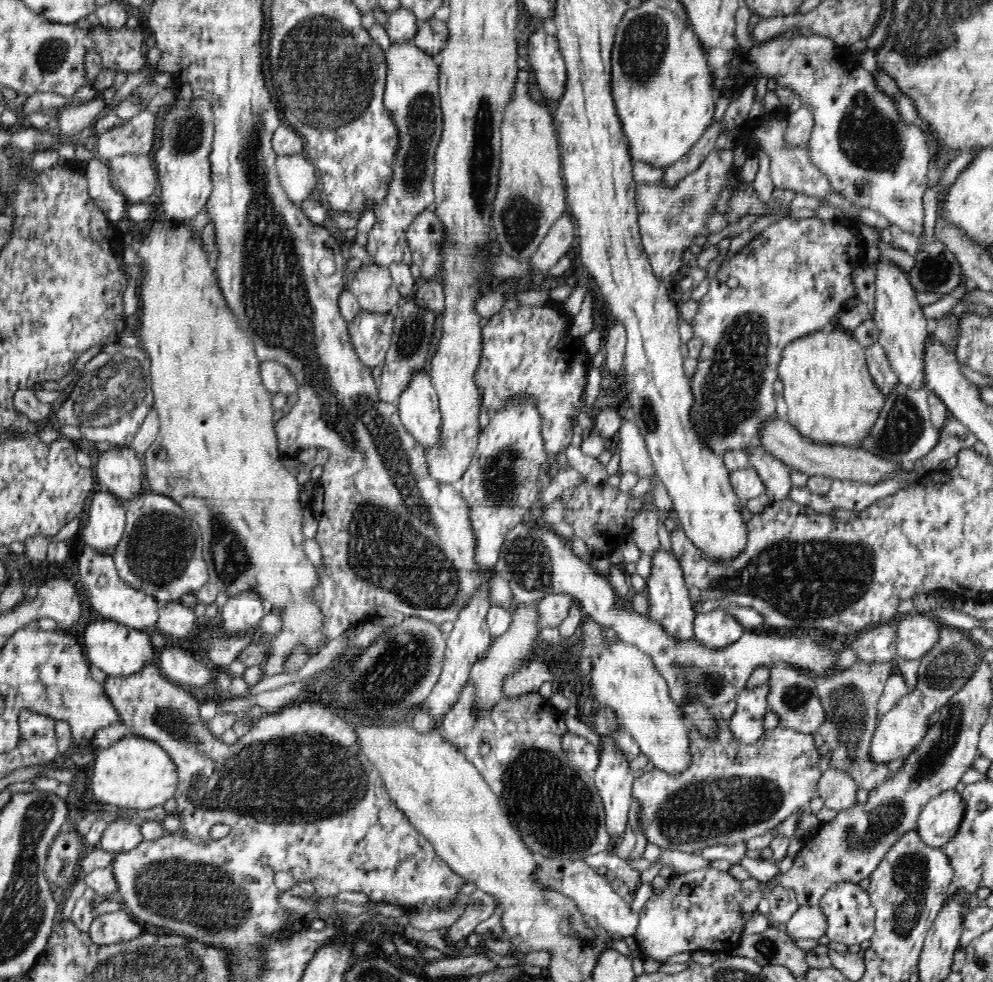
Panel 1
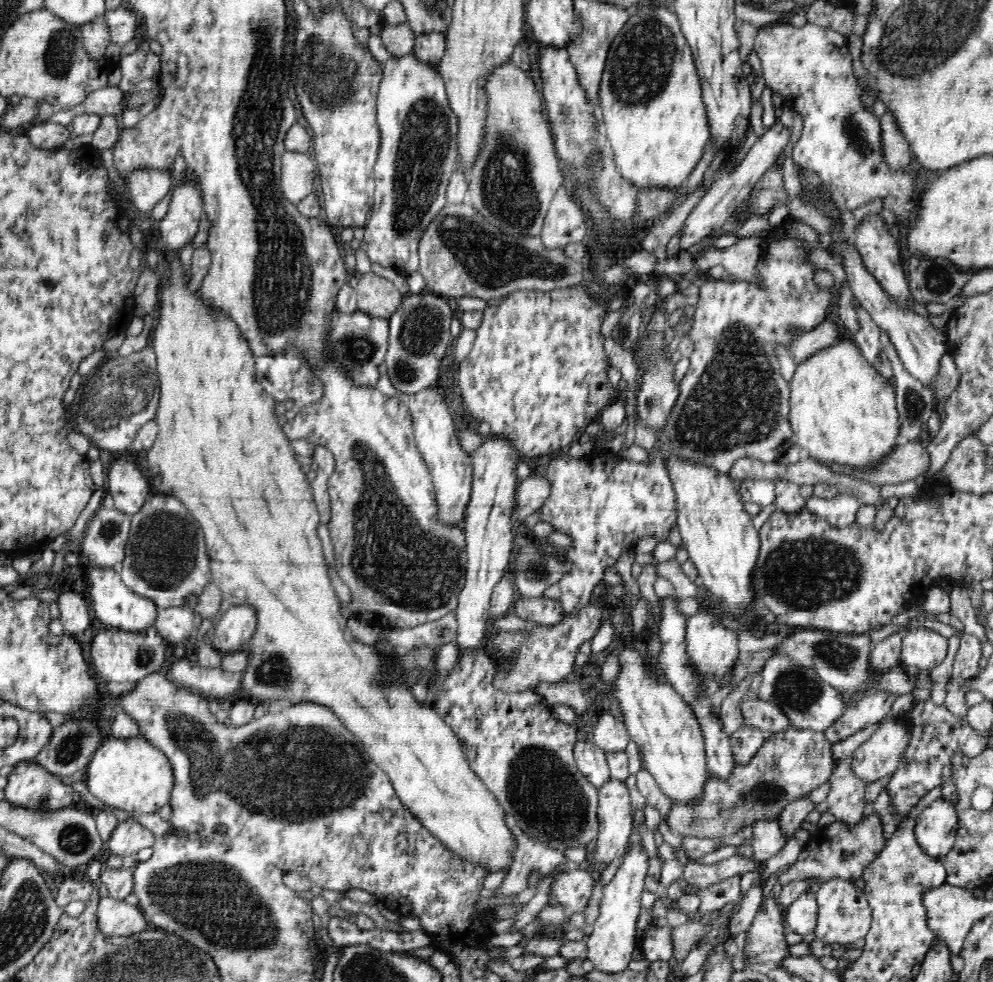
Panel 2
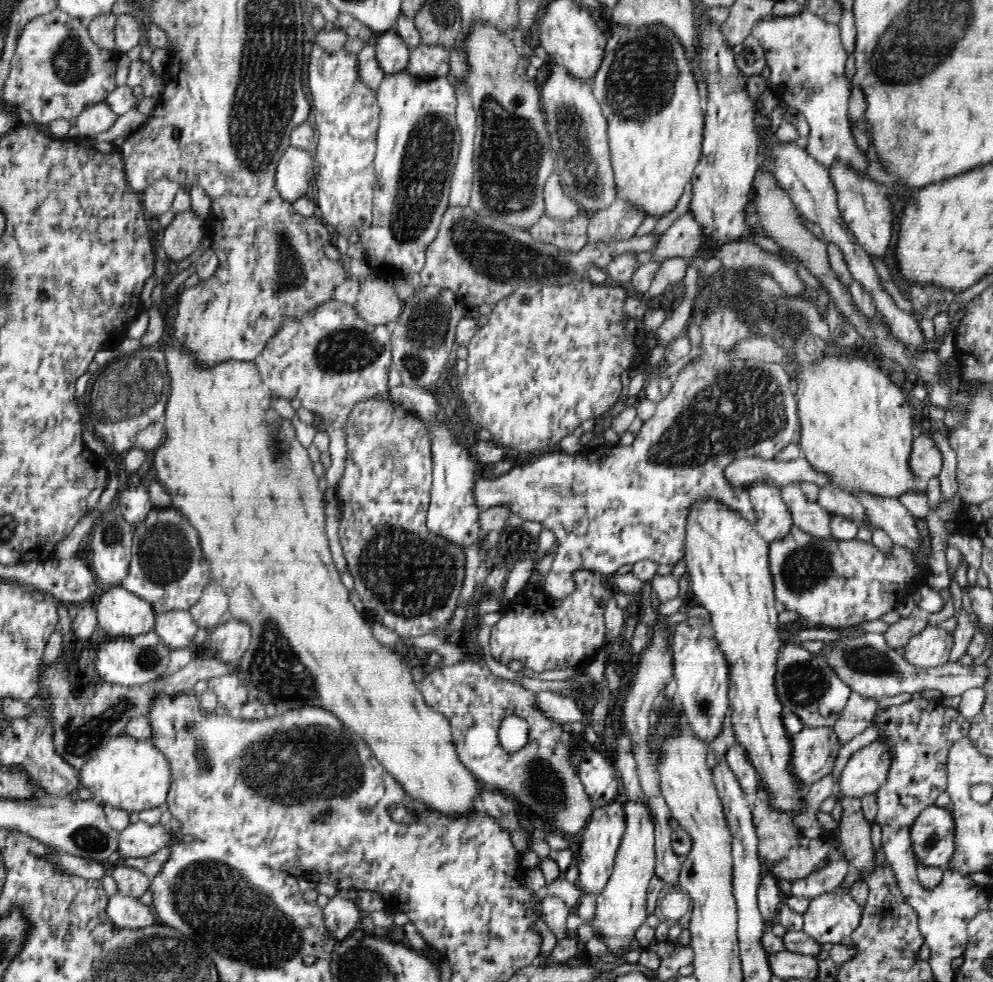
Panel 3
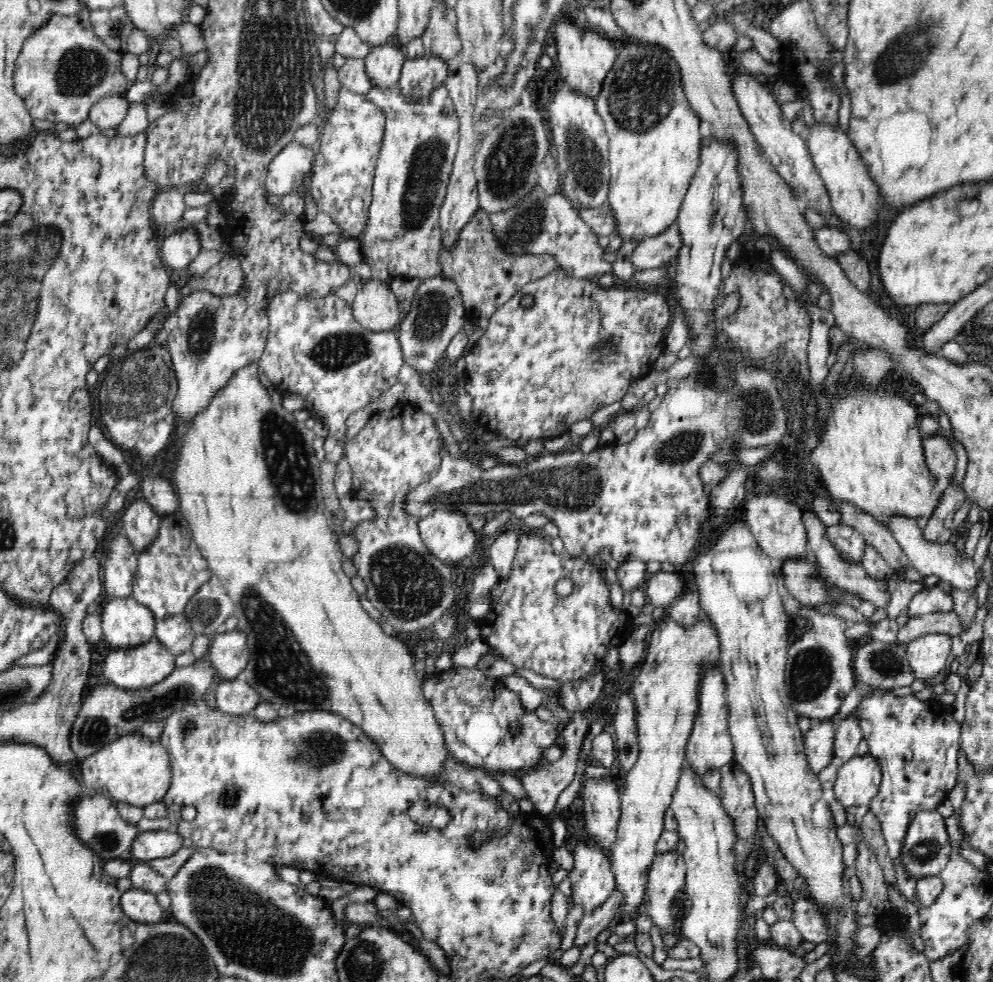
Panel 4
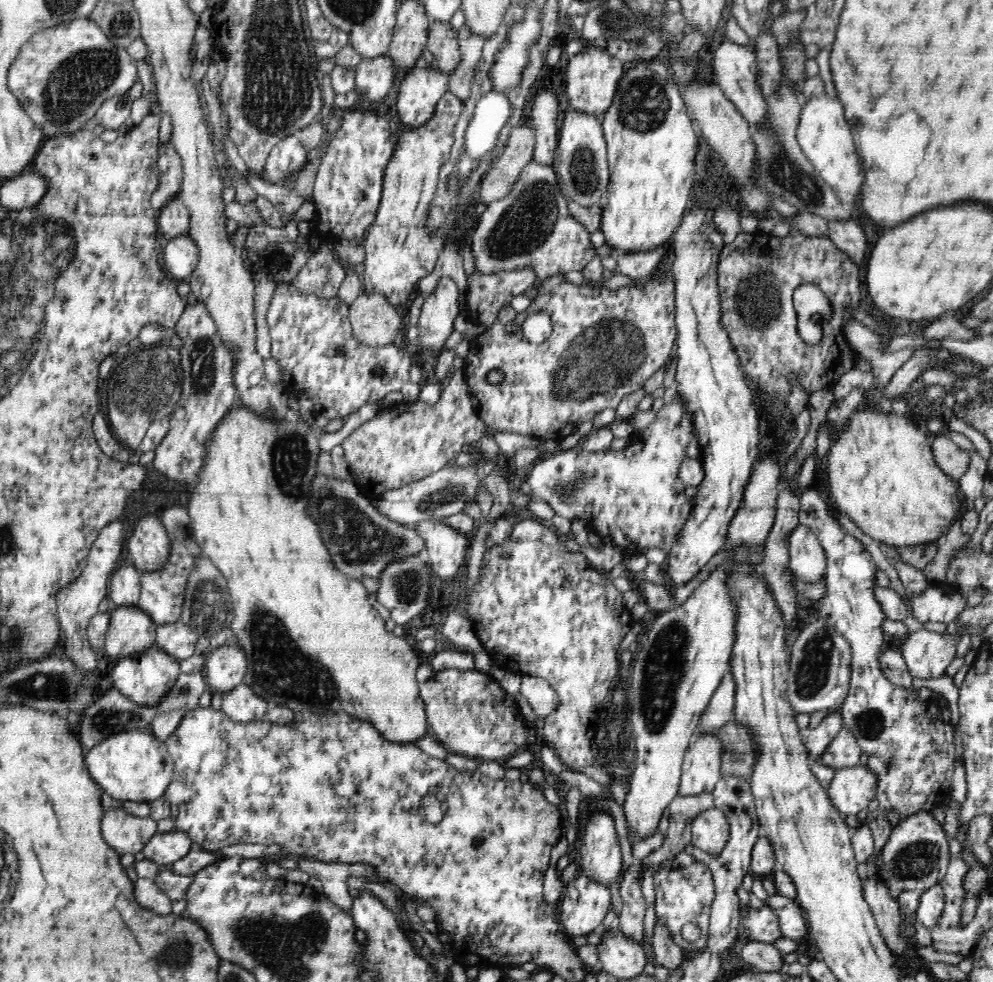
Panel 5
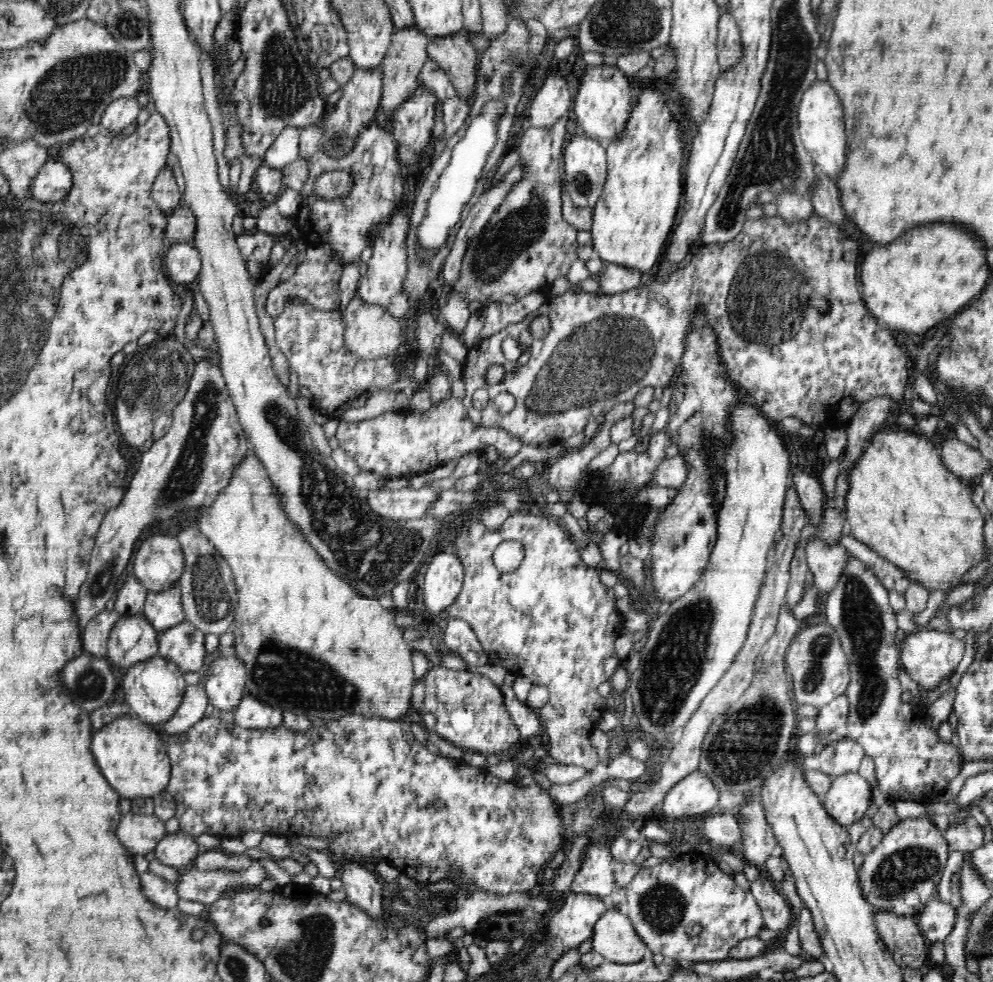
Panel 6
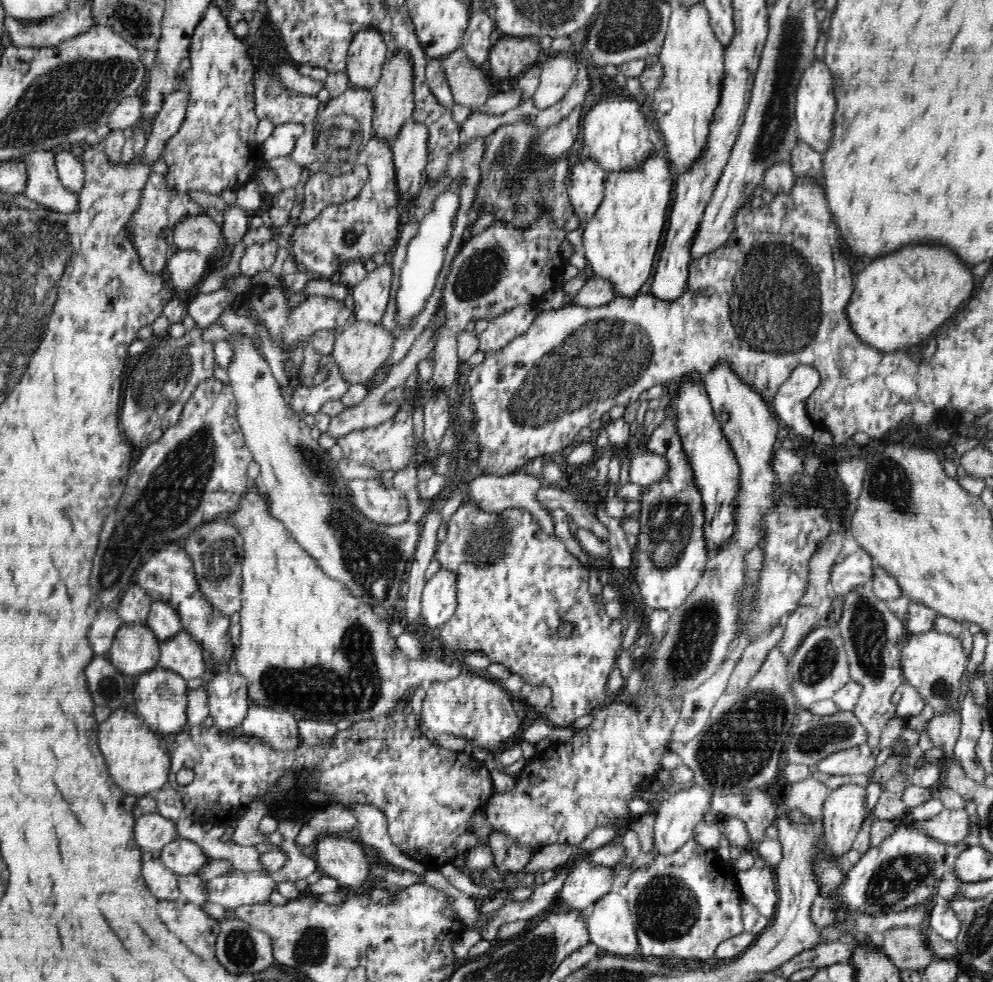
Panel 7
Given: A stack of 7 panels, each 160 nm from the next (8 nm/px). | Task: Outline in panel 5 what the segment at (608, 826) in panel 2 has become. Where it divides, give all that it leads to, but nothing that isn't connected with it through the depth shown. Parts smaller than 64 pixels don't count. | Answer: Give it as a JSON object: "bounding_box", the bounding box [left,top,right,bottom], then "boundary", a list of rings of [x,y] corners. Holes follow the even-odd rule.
{"bounding_box":[556,876,612,939],"boundary":[[[580,876],[574,881],[566,884],[566,894],[562,896],[561,907],[556,912],[560,916],[562,932],[566,934],[568,939],[575,936],[588,935],[602,925],[607,913],[612,909],[610,889],[602,884],[597,884],[592,878]]]}

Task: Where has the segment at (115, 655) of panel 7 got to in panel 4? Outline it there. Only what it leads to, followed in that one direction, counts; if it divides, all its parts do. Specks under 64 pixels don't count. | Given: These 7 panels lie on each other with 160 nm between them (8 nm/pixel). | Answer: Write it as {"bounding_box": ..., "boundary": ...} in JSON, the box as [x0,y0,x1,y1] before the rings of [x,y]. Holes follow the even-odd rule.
{"bounding_box":[100,595,155,649],"boundary":[[[132,595],[112,597],[100,608],[104,640],[114,649],[140,646],[155,636],[155,616]]]}

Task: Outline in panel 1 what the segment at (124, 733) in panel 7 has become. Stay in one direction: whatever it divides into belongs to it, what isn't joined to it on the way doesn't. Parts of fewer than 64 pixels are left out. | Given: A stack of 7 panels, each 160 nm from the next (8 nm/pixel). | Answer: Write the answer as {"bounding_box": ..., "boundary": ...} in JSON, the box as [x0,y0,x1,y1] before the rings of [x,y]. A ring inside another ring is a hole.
{"bounding_box":[91,737,177,810],"boundary":[[[122,737],[112,746],[96,753],[91,779],[94,800],[118,808],[150,810],[154,806],[162,806],[175,796],[177,768],[172,757],[158,743],[144,737]]]}

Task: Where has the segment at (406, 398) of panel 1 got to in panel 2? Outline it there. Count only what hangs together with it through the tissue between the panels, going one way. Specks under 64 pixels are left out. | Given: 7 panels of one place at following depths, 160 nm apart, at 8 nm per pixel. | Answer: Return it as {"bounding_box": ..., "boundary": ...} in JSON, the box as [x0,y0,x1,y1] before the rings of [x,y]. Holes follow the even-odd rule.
{"bounding_box":[408,387,472,526],"boundary":[[[434,387],[426,388],[409,396],[408,406],[418,450],[432,475],[437,501],[436,516],[448,525],[464,526],[465,509],[472,494],[472,461],[471,455],[462,450],[458,442],[454,420],[446,407],[444,396],[438,394]]]}

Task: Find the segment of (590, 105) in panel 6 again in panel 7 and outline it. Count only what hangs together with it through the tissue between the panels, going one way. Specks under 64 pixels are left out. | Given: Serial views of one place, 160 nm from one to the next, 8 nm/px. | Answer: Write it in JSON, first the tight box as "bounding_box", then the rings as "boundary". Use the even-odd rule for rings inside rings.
{"bounding_box":[581,90,656,173],"boundary":[[[608,90],[606,94],[588,110],[581,121],[584,148],[590,153],[590,158],[608,173],[644,164],[650,156],[656,154],[656,146],[650,141],[646,118],[640,111],[640,105],[628,94],[618,95],[612,90]]]}

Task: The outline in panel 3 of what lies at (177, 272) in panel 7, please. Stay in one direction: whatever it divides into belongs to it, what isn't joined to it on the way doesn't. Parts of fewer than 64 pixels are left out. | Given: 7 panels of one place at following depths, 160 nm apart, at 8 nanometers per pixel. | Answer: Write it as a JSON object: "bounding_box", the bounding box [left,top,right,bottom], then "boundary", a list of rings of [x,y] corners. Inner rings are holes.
{"bounding_box":[163,209,204,265],"boundary":[[[192,209],[180,211],[163,231],[163,256],[174,265],[192,254],[200,245],[204,233],[203,220]]]}

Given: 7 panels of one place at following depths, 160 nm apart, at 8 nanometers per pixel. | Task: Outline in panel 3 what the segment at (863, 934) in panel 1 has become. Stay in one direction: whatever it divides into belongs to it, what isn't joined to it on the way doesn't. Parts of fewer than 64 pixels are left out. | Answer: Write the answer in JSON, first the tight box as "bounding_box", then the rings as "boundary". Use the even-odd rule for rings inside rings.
{"bounding_box":[803,887,863,945],"boundary":[[[837,887],[832,891],[816,896],[810,902],[808,911],[803,915],[803,931],[821,945],[826,944],[826,942],[831,942],[834,945],[840,943],[842,938],[848,938],[854,930],[858,929],[862,916],[863,906],[853,902],[850,890]]]}

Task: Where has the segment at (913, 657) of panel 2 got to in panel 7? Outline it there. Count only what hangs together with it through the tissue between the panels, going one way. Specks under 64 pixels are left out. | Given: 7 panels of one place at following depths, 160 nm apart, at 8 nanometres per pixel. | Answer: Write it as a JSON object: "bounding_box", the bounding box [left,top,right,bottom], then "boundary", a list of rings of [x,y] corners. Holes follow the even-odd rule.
{"bounding_box":[901,630,969,714],"boundary":[[[934,630],[922,634],[909,634],[901,647],[901,667],[904,682],[910,683],[924,702],[930,704],[934,714],[960,710],[961,678],[969,663],[963,645],[953,634]]]}

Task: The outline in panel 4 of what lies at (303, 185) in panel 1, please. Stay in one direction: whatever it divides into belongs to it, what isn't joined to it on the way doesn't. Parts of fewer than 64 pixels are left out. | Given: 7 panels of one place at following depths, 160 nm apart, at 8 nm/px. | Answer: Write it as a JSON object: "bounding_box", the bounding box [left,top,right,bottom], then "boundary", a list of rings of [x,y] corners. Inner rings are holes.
{"bounding_box":[265,141,315,197],"boundary":[[[292,141],[284,146],[268,166],[265,187],[279,197],[301,193],[304,178],[310,176],[315,158],[311,147]]]}

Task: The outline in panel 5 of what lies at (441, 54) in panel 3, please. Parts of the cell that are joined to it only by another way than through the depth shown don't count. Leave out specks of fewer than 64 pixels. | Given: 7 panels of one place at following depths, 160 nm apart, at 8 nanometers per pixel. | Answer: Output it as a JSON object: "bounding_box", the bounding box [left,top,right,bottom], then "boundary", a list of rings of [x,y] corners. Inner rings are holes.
{"bounding_box":[397,66,449,129],"boundary":[[[430,66],[410,69],[400,82],[397,112],[400,125],[408,129],[422,126],[433,114],[440,98],[448,91],[449,75]]]}

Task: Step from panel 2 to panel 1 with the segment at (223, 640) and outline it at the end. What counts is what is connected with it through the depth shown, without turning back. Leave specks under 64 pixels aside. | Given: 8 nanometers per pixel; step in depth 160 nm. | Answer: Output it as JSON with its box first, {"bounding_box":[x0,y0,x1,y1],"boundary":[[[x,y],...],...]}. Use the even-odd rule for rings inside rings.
{"bounding_box":[220,590,265,637],"boundary":[[[245,590],[229,597],[220,609],[221,627],[229,637],[241,637],[252,632],[265,614],[262,597],[256,591]]]}

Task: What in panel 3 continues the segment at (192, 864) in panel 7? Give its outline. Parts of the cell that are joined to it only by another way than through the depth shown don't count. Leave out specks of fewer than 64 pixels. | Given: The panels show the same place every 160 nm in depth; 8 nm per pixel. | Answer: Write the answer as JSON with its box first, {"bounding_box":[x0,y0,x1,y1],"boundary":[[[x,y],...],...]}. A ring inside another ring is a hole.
{"bounding_box":[118,819,176,858],"boundary":[[[138,819],[119,831],[118,850],[120,858],[149,857],[158,850],[170,846],[176,836],[170,835],[162,825],[149,825]]]}

